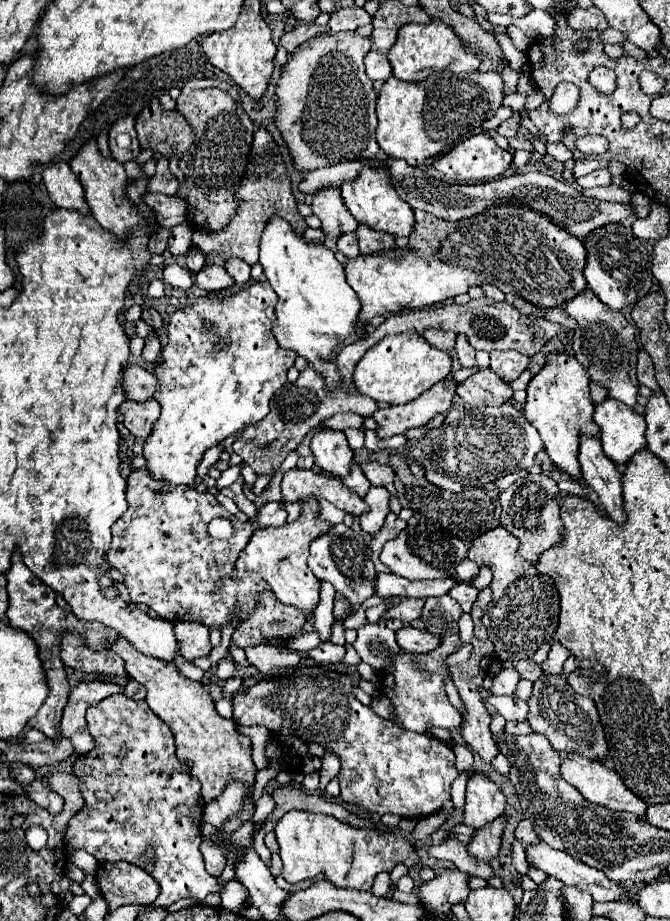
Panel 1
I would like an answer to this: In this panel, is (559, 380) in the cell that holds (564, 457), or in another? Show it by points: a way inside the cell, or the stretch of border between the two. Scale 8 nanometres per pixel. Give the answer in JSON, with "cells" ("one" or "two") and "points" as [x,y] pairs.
{"cells":"one","points":[[564,443],[554,422],[558,396]]}

